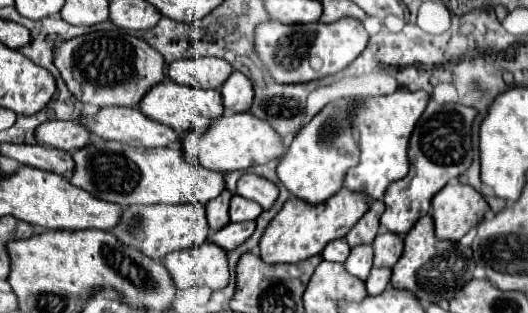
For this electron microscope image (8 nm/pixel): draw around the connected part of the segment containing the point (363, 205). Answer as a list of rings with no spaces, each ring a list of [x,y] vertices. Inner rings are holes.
[[[341,189],[327,201],[319,205],[307,205],[303,199],[291,197],[285,201],[283,209],[269,223],[263,239],[261,239],[261,257],[265,263],[299,263],[311,255],[319,255],[323,247],[333,241],[345,237],[351,227],[367,213],[371,197],[363,193],[355,193],[349,189]]]

